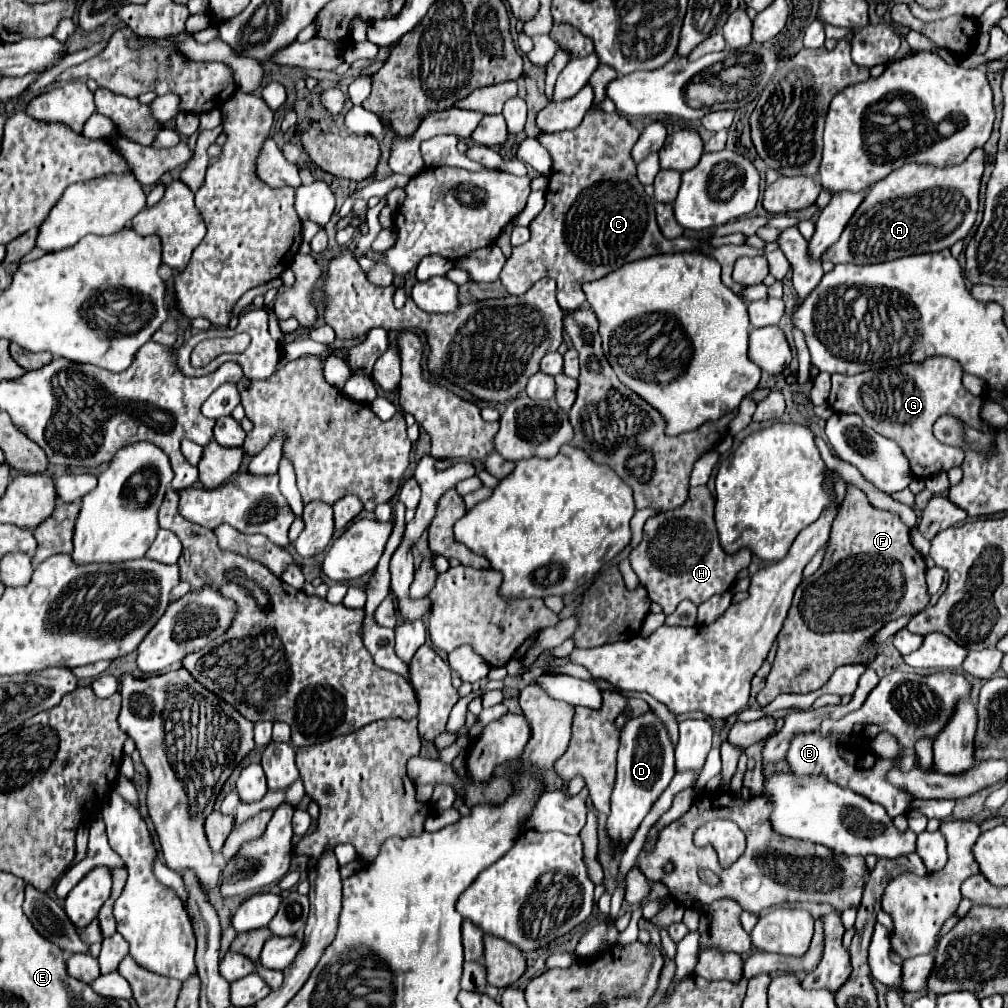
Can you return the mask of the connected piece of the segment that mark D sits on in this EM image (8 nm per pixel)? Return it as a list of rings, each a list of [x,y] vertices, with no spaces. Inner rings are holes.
[[[653,712],[629,720],[621,730],[621,746],[617,754],[617,780],[611,792],[611,812],[607,816],[611,854],[625,850],[625,846],[635,836],[639,824],[643,822],[645,814],[669,786],[673,776],[675,776],[673,744],[667,736],[665,724]]]

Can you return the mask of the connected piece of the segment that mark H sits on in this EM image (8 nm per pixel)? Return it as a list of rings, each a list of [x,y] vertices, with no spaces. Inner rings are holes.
[[[707,486],[691,488],[685,506],[673,512],[655,514],[645,522],[643,542],[629,554],[631,568],[639,576],[641,586],[645,586],[653,602],[663,606],[665,614],[671,614],[681,600],[701,604],[713,594],[727,592],[737,572],[751,562],[749,550],[739,550],[737,554],[723,552],[715,530],[713,506],[715,498],[709,494]]]

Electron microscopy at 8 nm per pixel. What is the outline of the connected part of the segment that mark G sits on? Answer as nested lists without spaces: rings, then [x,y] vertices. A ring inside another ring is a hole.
[[[941,356],[929,358],[921,364],[903,364],[891,370],[869,370],[855,376],[833,374],[833,386],[827,402],[835,412],[853,412],[863,418],[865,426],[895,440],[909,458],[911,472],[917,478],[927,478],[939,470],[961,466],[965,457],[961,449],[941,444],[933,438],[931,426],[939,416],[951,414],[975,428],[981,426],[979,396],[973,396],[963,388],[961,376],[961,366],[951,358]]]

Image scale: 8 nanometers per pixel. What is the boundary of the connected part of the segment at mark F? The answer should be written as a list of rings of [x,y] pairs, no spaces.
[[[847,484],[847,492],[841,510],[833,522],[831,538],[827,544],[825,558],[815,574],[805,578],[793,598],[789,616],[777,636],[777,656],[767,676],[765,688],[755,696],[759,706],[767,706],[781,692],[811,692],[821,688],[829,676],[845,664],[859,664],[865,660],[863,646],[875,632],[889,620],[905,614],[917,614],[929,604],[925,584],[925,558],[913,548],[909,528],[899,520],[897,514],[877,510],[867,502],[863,490]]]

